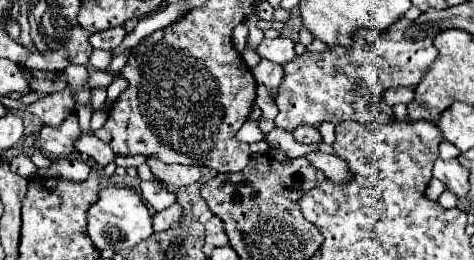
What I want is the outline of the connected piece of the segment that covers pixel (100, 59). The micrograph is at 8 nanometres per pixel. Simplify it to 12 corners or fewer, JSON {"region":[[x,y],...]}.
{"region":[[93,50],[89,64],[105,70],[111,64],[111,52]]}

